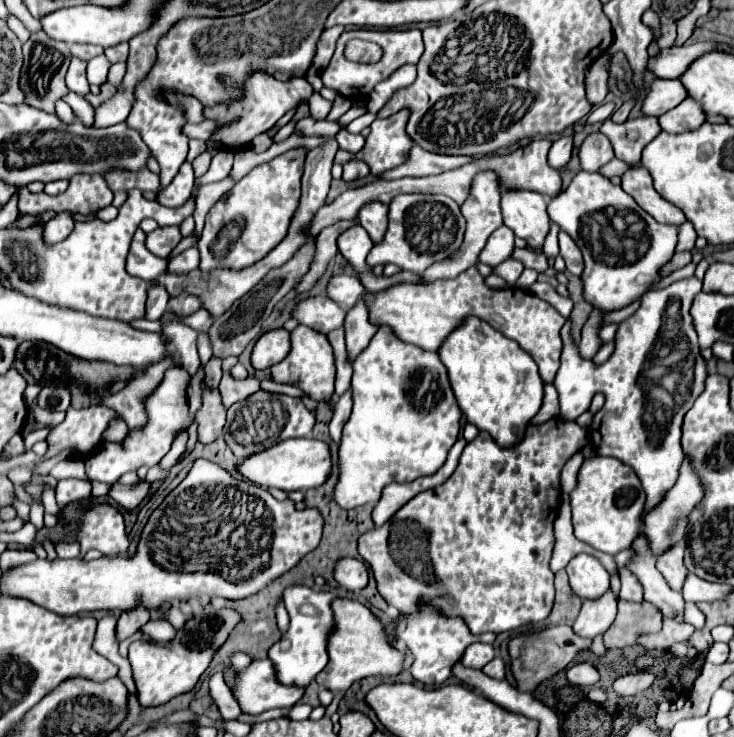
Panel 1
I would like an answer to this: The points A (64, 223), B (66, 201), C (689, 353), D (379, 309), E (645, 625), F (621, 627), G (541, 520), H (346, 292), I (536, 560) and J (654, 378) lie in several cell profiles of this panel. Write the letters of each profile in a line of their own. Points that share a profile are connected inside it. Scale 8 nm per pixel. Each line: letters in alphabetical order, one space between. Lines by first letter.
A
B
C J
D
E F
G I
H

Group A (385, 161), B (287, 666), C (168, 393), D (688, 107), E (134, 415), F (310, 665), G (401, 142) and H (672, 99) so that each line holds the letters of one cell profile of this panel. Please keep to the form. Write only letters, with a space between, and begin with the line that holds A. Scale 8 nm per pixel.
A G
B F
C
D
E
H

